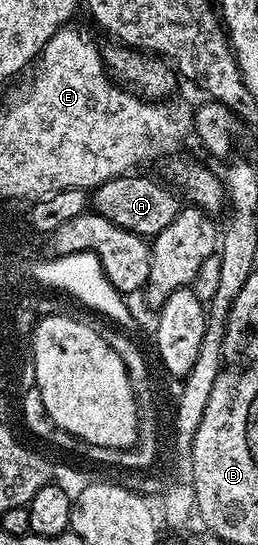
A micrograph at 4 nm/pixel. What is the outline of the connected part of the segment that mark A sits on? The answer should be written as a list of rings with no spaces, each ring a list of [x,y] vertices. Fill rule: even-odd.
[[[137,175],[116,176],[100,184],[98,188],[92,189],[91,208],[98,216],[115,222],[115,226],[123,230],[134,232],[136,236],[152,238],[171,224],[183,204],[172,187],[164,183],[161,185],[159,181],[152,180],[149,176]]]

